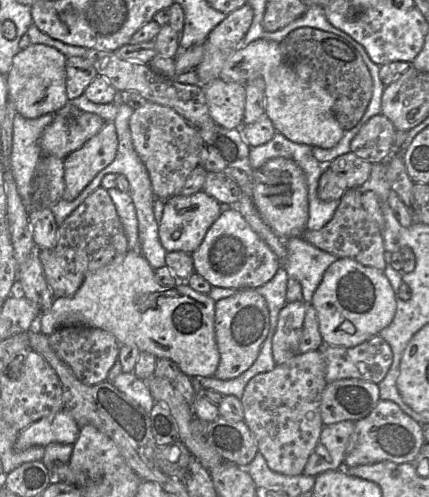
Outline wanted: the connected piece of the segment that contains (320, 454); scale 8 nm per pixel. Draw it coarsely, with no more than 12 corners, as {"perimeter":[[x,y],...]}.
{"perimeter":[[355,422],[324,426],[302,474],[344,469]]}

